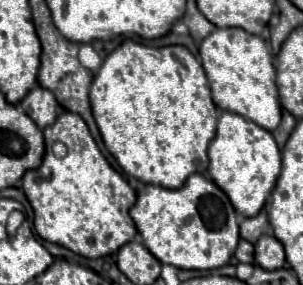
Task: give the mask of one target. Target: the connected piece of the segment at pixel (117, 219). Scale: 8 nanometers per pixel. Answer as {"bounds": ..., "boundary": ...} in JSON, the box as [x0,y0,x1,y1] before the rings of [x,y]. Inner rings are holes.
{"bounds":[22,111,136,259],"boundary":[[[62,111],[54,125],[44,129],[44,141],[46,153],[40,167],[26,171],[22,181],[22,189],[34,209],[36,233],[46,241],[58,243],[90,259],[112,255],[124,243],[132,241],[136,225],[128,211],[136,201],[136,193],[100,153],[82,117],[78,117],[78,113]],[[54,141],[62,141],[68,147],[66,157],[54,157],[50,151]]]}

